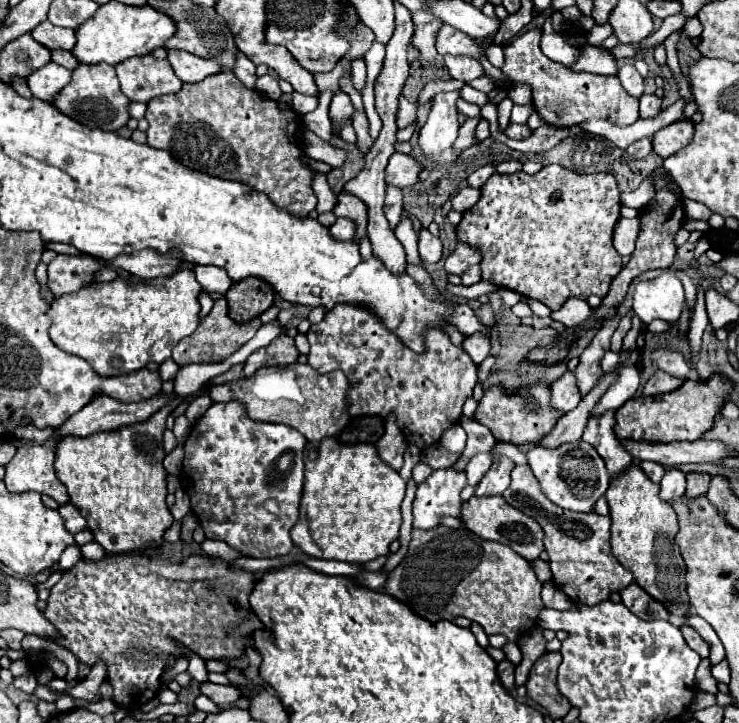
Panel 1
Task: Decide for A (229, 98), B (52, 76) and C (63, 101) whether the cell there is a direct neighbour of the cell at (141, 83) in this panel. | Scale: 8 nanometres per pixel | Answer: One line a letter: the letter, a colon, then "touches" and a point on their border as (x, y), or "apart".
A: touches (166, 93)
B: apart
C: touches (120, 86)

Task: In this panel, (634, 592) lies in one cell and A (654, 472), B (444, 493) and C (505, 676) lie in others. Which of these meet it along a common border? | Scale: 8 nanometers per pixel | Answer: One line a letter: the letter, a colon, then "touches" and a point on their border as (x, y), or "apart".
A: apart
B: apart
C: apart

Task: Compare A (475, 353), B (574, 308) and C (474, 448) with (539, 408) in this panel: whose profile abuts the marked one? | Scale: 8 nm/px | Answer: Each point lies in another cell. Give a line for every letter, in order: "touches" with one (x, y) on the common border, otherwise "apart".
A: apart
B: apart
C: touches (486, 427)

